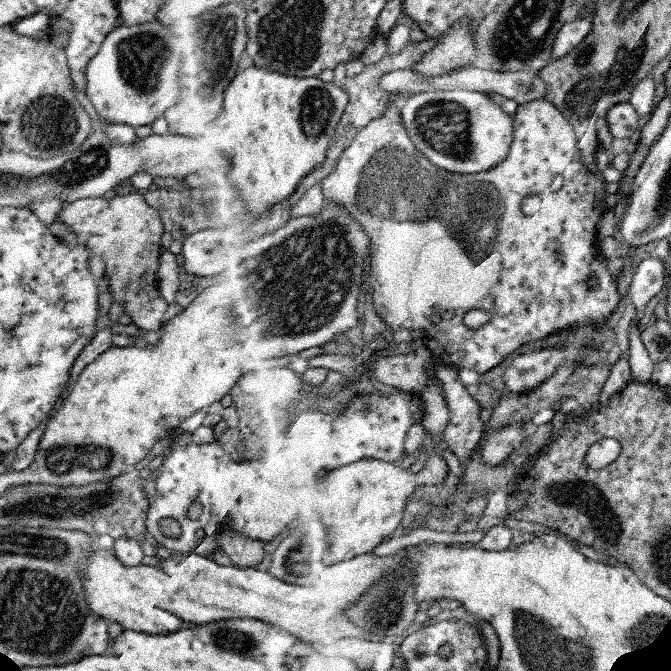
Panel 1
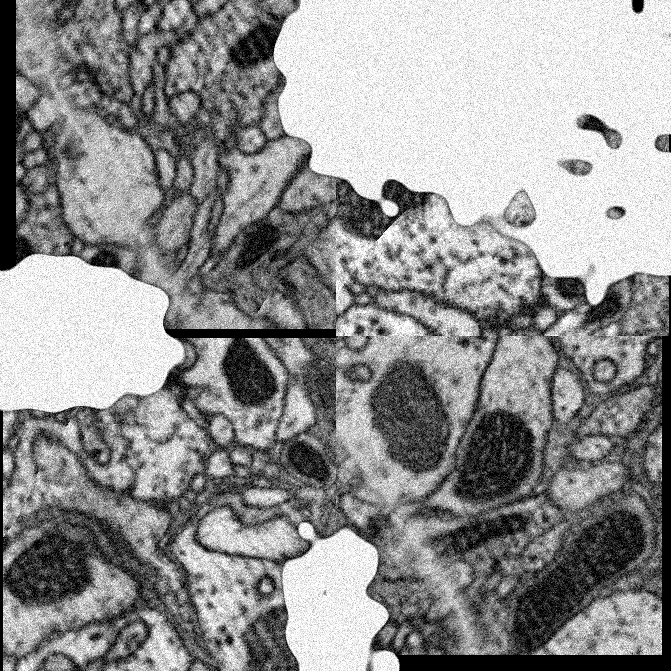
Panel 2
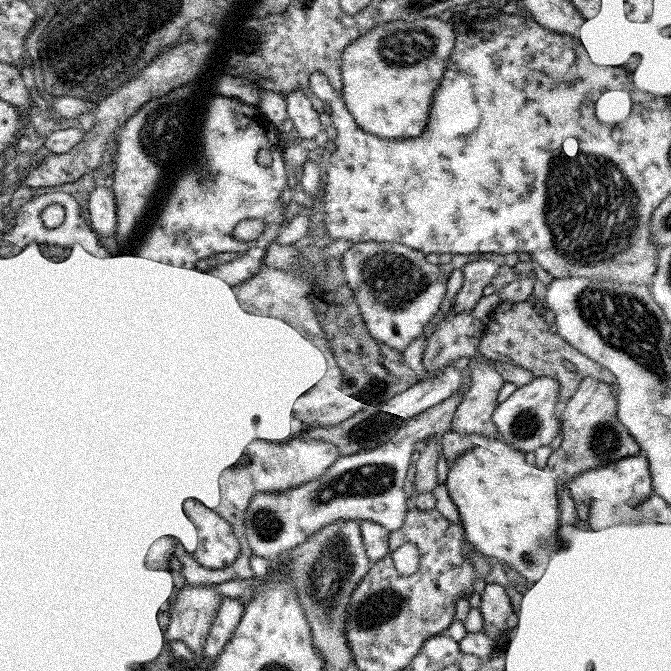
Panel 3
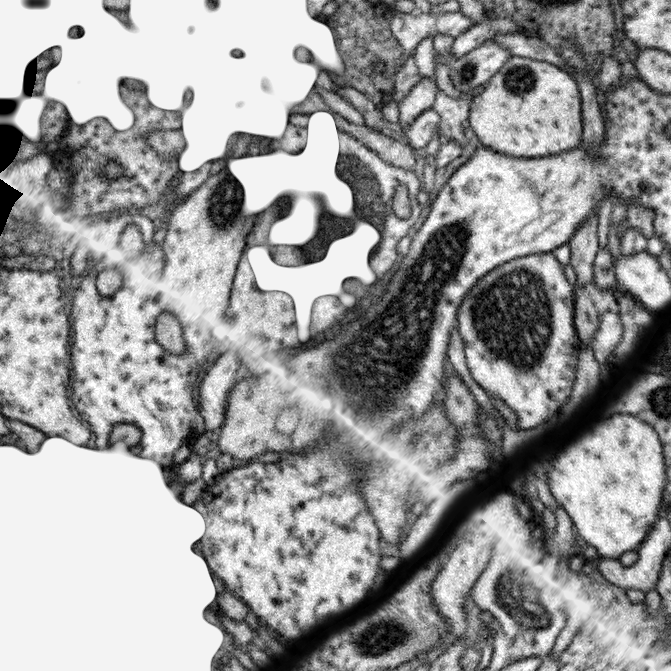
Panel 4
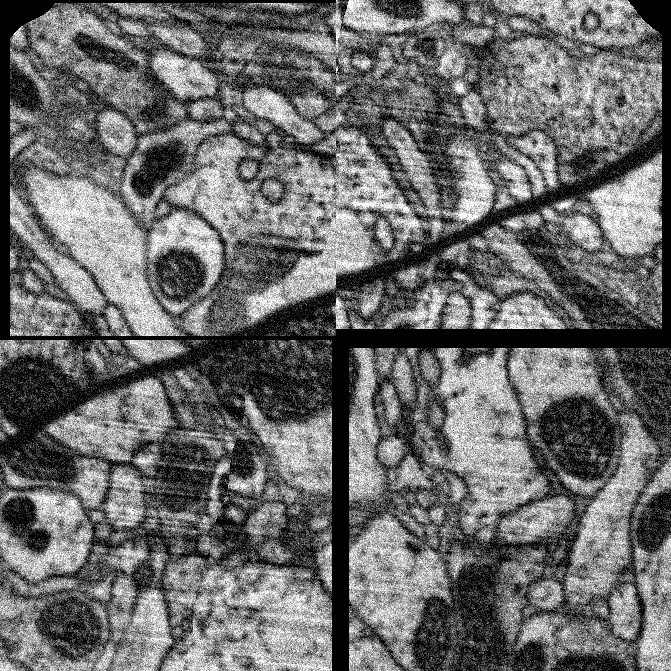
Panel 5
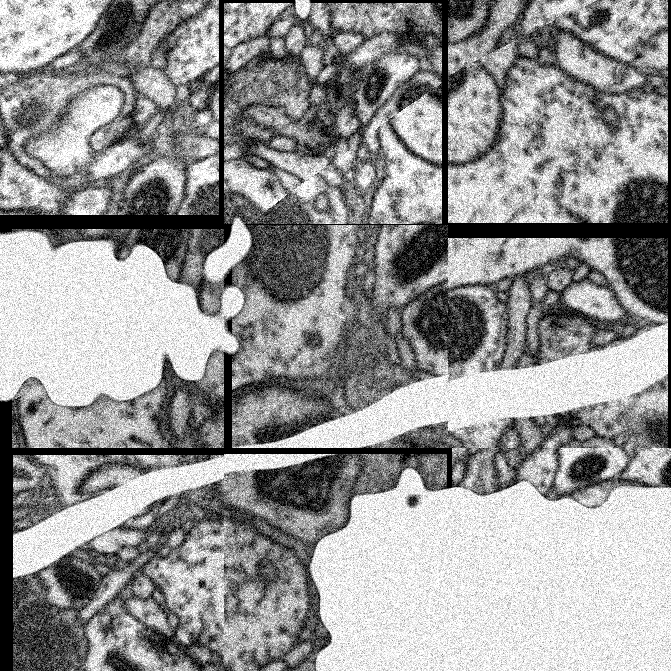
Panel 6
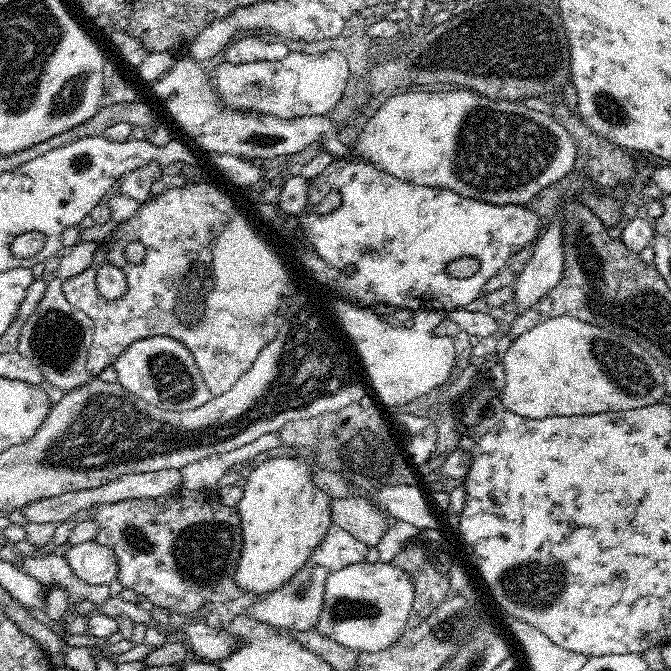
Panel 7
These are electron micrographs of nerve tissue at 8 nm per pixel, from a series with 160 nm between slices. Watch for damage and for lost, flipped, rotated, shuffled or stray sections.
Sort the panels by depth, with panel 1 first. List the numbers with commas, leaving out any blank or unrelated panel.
1, 5, 7, 3, 2, 6, 4

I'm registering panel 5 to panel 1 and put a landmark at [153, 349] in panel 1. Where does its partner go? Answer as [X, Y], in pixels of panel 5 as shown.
[318, 536]

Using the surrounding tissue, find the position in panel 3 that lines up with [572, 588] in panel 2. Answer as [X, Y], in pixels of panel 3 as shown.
[122, 5]

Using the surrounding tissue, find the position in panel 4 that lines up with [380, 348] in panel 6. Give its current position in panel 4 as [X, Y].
[428, 332]

